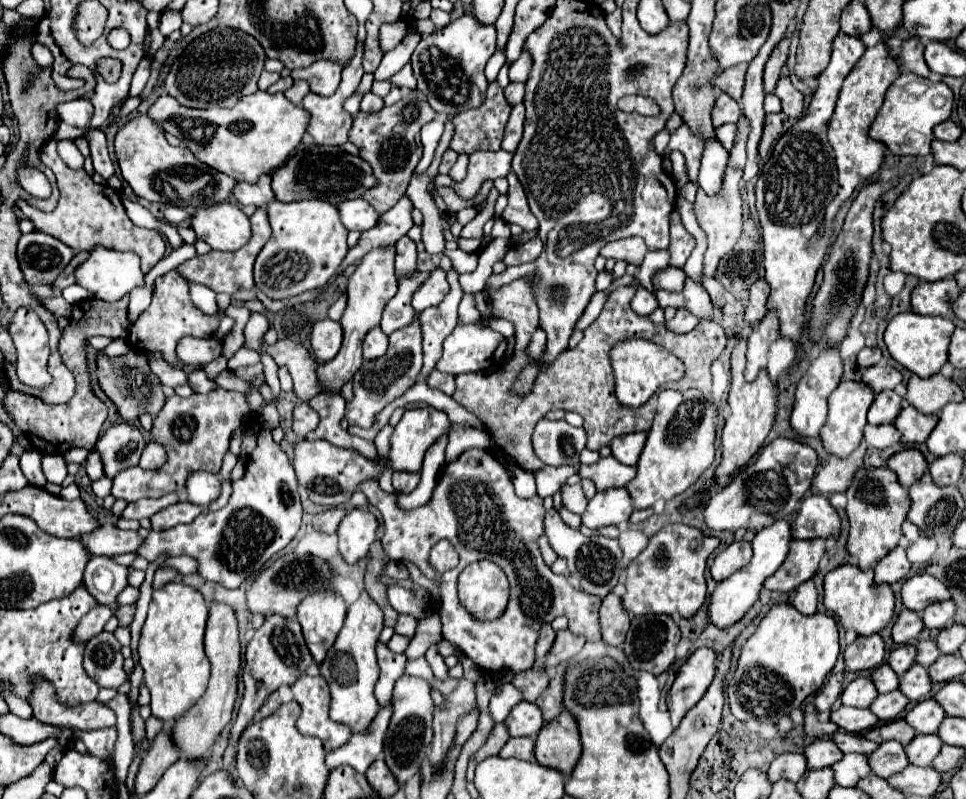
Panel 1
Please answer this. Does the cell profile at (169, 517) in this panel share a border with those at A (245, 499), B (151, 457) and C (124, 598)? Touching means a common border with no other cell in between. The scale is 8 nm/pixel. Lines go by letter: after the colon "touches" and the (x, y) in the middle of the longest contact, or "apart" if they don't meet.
A: touches (178, 524)
B: apart
C: apart

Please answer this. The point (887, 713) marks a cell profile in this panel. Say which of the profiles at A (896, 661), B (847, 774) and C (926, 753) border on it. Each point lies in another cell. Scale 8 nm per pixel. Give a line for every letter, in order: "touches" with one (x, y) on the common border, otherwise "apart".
A: apart
B: apart
C: apart

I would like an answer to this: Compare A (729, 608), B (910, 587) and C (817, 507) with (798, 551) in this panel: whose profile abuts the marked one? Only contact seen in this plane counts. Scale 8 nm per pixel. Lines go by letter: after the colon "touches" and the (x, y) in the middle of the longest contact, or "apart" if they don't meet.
A: touches (781, 563)
B: apart
C: touches (808, 539)

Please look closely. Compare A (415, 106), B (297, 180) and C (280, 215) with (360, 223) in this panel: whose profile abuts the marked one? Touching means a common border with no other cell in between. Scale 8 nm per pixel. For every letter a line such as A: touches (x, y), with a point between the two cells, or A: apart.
A: touches (370, 205)
B: touches (347, 198)
C: touches (340, 220)

